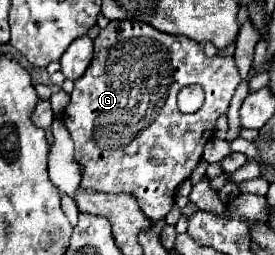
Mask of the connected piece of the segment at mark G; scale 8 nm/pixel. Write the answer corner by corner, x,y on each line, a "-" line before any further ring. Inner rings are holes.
110,21
108,29
102,29
94,39
94,59
86,73
74,81
74,91
64,111
76,161
84,167
80,185
106,193
130,193
136,197
146,219
164,219
174,205
176,187
190,179
202,159
204,145
214,137
216,119
228,111
238,83
240,75
236,73
232,57
206,57
200,43
188,41
188,37
160,33
142,21
-
192,83
204,89
206,101
200,111
186,115
178,111
176,95

